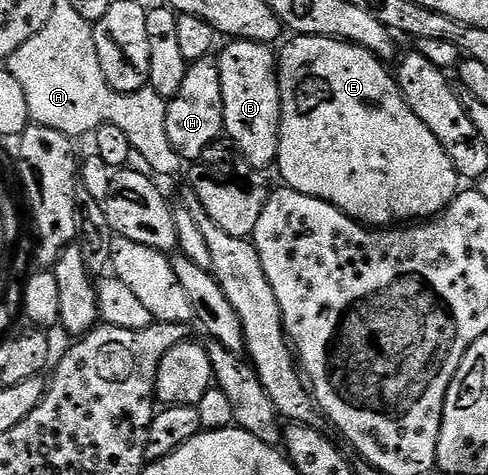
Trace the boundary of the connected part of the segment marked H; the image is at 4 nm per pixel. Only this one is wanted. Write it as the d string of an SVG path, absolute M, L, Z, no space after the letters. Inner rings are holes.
M210 57L188 65L185 80L177 96L167 102L165 116L165 132L169 136L169 144L184 160L199 160L215 141L223 129L223 105L221 104L221 82L218 65Z

